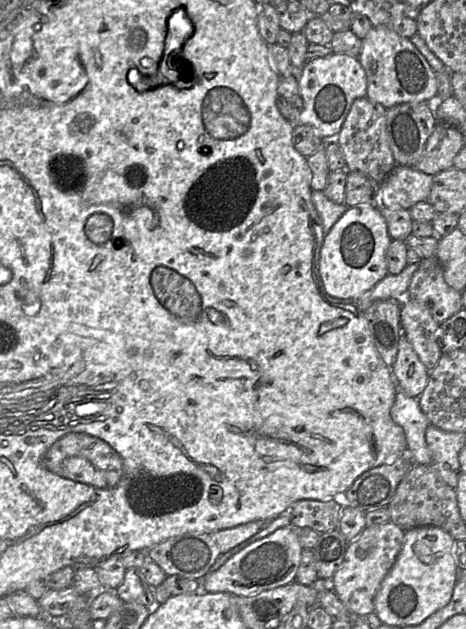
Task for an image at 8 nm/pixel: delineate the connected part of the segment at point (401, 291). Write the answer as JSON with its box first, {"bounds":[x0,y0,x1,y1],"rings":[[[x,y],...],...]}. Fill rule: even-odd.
{"bounds":[345,263,419,311],"rings":[[[419,263],[408,264],[402,272],[397,275],[388,273],[362,296],[345,301],[353,302],[361,311],[367,309],[376,300],[393,298],[402,301],[402,299],[406,298],[410,281],[418,267]]]}

